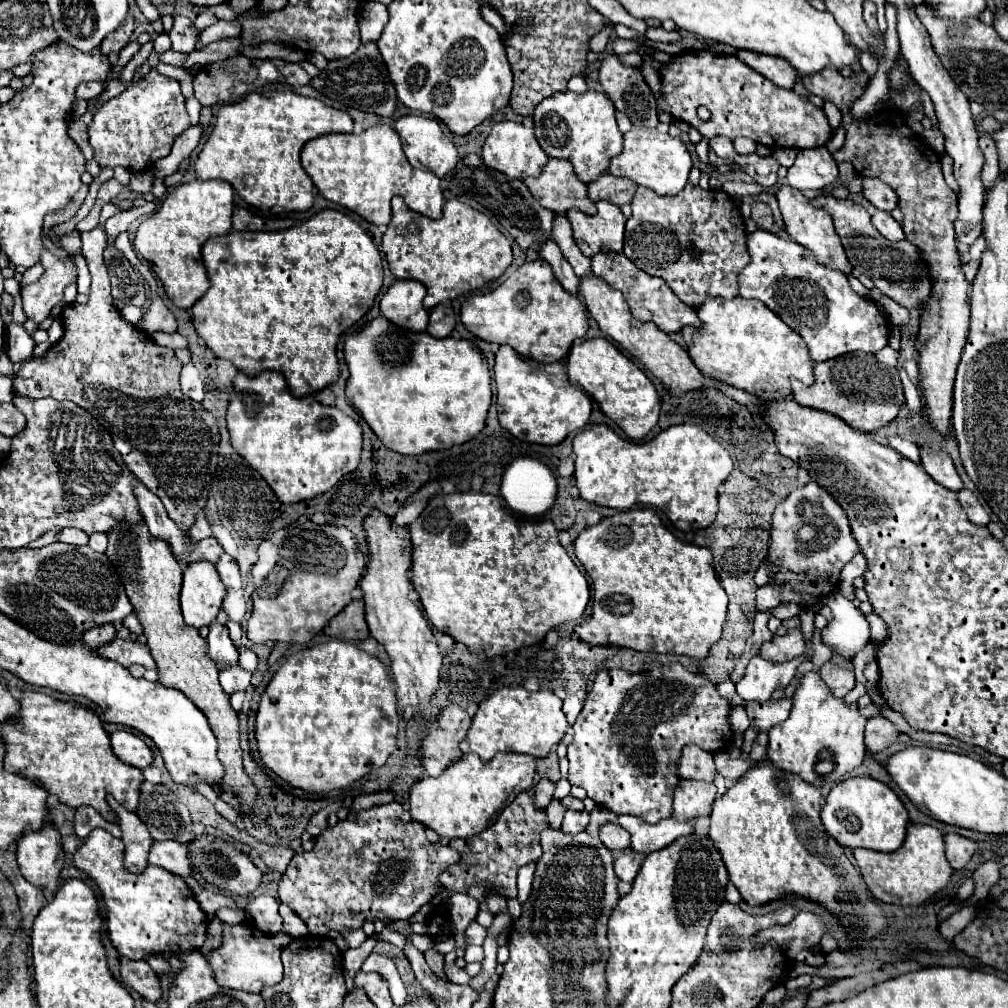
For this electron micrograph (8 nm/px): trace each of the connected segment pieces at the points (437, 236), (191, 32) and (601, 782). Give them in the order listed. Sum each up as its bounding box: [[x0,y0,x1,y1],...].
[[382,196,512,310],[168,16,196,54],[568,664,732,824]]

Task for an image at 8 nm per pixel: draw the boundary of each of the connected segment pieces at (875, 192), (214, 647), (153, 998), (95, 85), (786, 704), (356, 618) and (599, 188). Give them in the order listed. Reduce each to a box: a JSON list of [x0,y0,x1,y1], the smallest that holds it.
[[862,178,898,212],[208,622,238,670],[120,960,162,1002],[76,82,104,100],[746,698,792,732],[324,600,370,640],[588,174,636,206]]

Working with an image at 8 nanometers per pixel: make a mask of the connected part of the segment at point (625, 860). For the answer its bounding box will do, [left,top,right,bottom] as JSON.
[614,852,646,882]

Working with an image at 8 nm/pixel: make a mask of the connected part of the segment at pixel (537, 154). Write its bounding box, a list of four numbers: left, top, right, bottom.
[482,122,548,178]

